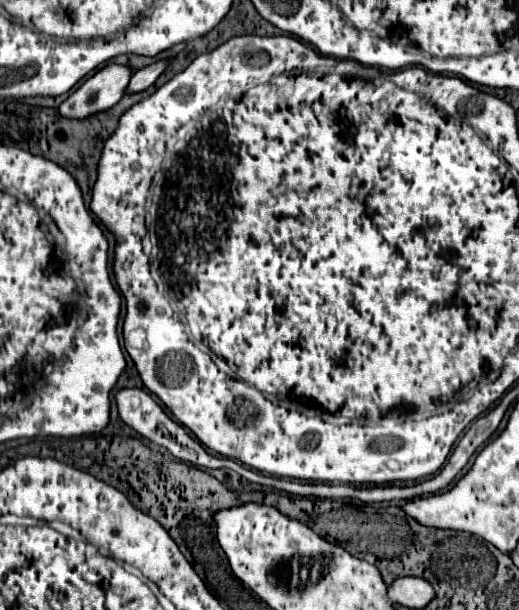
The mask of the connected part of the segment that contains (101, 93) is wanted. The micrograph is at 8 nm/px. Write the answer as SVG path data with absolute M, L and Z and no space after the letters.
M110 63L104 69L96 71L90 79L86 79L58 107L58 111L64 117L74 117L74 119L82 119L92 113L106 111L124 97L132 75L134 75L134 69L130 65Z

